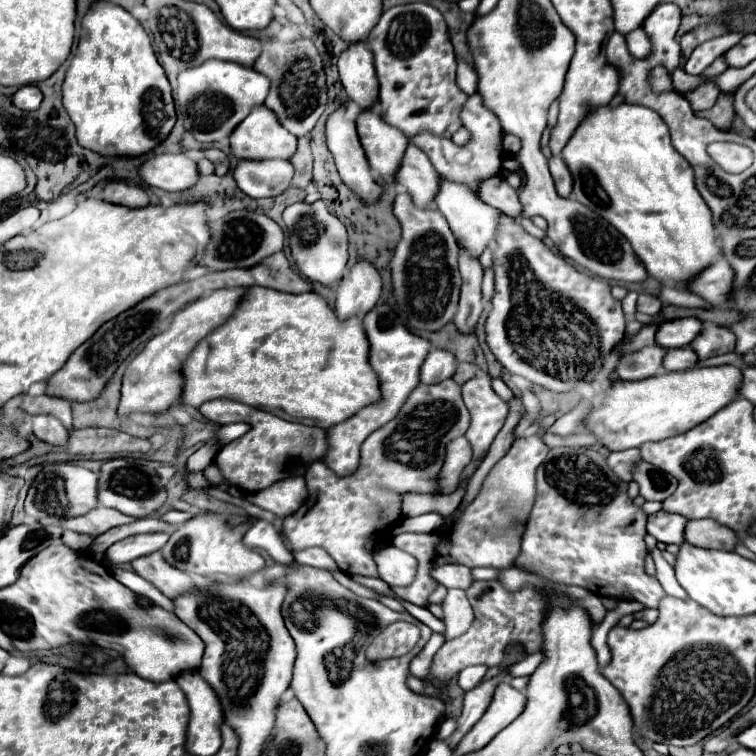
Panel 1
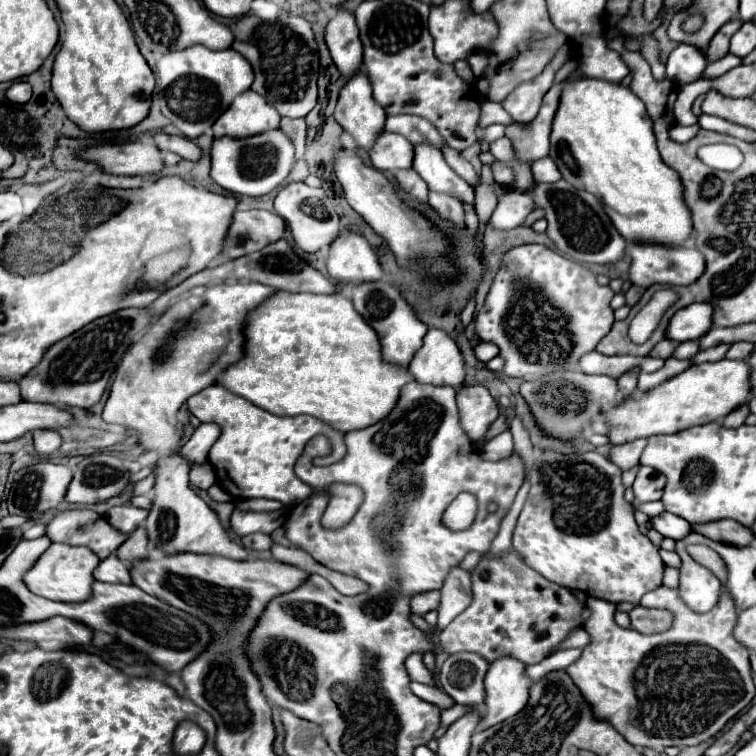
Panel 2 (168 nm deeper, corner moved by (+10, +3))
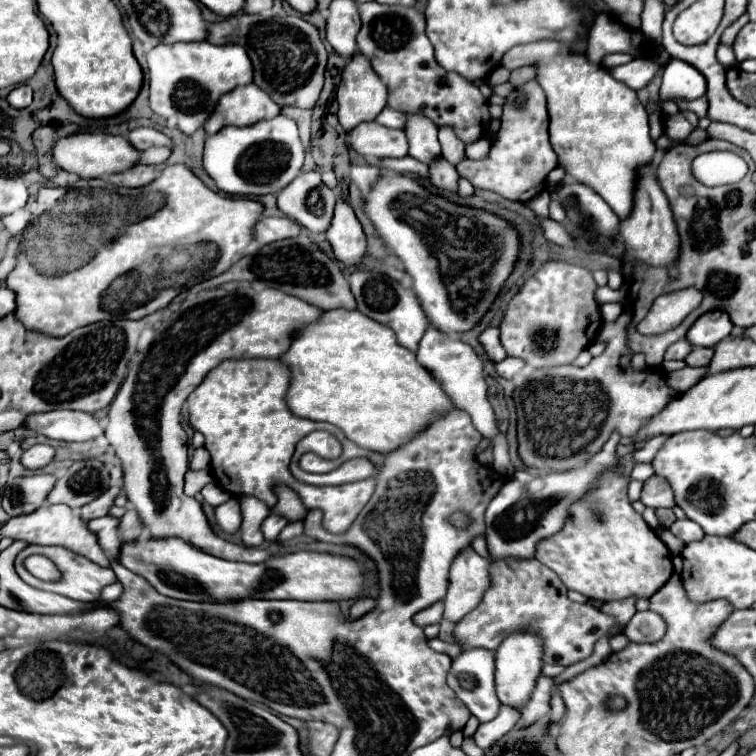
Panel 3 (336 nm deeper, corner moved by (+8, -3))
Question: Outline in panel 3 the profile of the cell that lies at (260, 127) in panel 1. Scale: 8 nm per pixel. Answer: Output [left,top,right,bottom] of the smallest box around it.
[204,83,280,135]

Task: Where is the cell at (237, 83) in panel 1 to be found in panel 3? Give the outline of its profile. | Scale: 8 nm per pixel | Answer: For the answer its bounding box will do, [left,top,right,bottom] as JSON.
[146,41,252,133]

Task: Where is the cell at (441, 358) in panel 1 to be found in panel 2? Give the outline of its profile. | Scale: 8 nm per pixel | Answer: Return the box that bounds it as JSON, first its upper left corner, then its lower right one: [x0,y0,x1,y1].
[408,329,464,389]

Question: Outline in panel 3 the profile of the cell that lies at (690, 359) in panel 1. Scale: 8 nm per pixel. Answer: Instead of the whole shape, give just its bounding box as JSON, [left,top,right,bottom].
[686,347,714,367]

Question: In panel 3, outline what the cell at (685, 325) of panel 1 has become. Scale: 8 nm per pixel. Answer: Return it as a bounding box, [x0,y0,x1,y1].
[686,311,734,347]

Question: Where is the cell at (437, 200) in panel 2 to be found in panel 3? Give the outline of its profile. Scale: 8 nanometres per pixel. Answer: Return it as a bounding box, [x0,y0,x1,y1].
[430,157,458,191]

